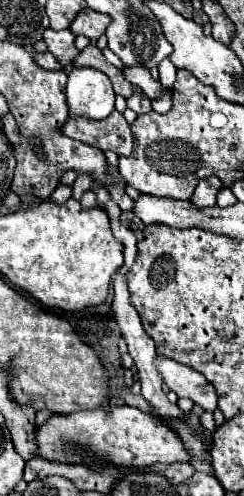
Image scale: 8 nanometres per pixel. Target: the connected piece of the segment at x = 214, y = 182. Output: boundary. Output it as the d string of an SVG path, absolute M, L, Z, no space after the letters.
M208 176L208 178L202 178L192 194L192 204L196 208L206 208L206 206L216 206L216 196L218 192L222 190L222 182L220 178L214 178L214 176Z

